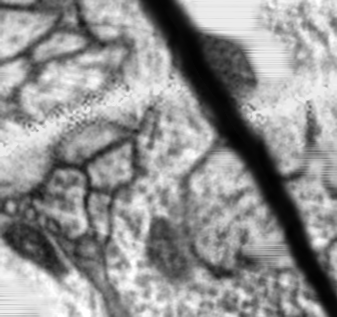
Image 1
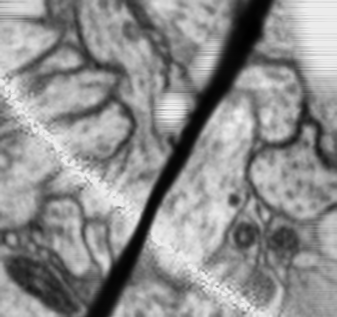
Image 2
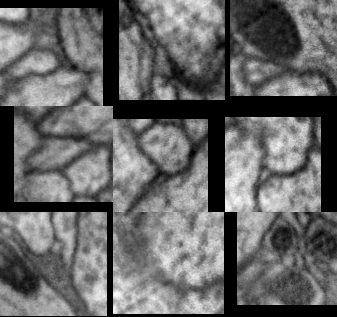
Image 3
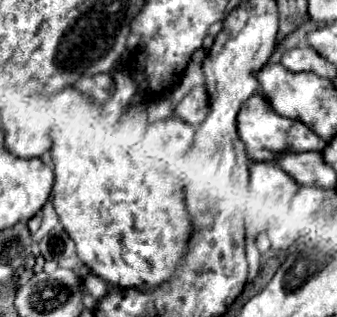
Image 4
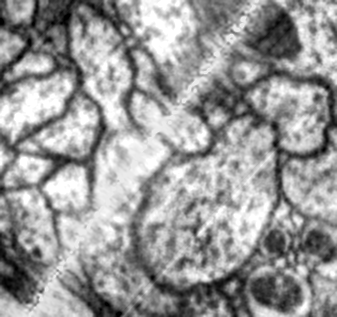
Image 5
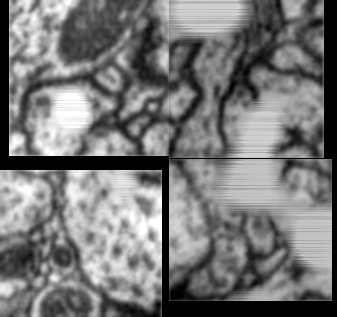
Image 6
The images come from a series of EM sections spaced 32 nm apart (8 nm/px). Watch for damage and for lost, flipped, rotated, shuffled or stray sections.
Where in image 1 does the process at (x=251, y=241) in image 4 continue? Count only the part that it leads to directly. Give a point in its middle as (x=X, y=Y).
(x=99, y=205)

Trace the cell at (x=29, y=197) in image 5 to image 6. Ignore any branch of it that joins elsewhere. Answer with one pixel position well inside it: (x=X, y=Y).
(x=303, y=193)

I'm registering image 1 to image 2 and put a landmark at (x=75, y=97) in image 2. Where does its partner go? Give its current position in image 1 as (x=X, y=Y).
(x=72, y=82)

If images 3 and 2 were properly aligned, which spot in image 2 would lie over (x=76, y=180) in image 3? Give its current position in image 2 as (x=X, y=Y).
(x=87, y=203)

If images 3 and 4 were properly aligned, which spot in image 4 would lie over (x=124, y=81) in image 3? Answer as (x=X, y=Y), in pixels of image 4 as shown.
(x=229, y=92)

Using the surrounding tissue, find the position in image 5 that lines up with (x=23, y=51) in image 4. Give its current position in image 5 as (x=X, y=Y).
(x=329, y=37)

